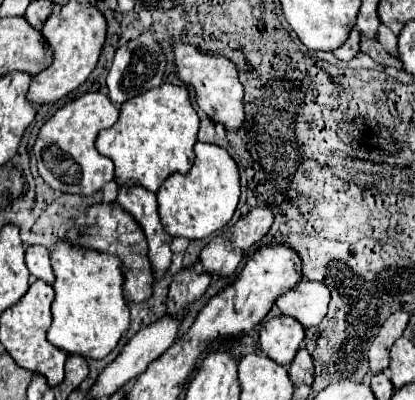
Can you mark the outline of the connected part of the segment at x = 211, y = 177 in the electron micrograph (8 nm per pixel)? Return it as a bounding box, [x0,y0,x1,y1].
[158,143,240,239]

